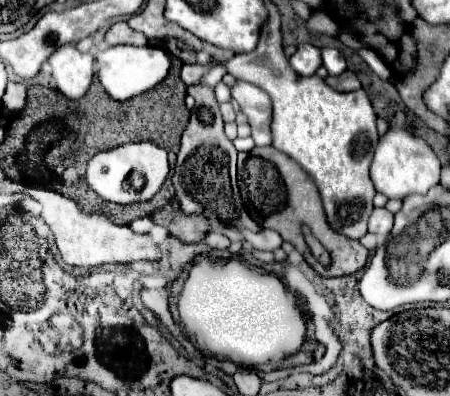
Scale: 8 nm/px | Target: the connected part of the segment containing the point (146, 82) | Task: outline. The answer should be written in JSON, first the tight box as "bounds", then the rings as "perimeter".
{"bounds":[97,46,171,102],"perimeter":[[[113,46],[97,54],[99,82],[103,84],[103,88],[113,100],[121,100],[121,102],[161,84],[161,80],[165,80],[165,76],[169,74],[169,68],[171,68],[169,54],[157,46],[141,46],[141,48],[139,46]]]}

